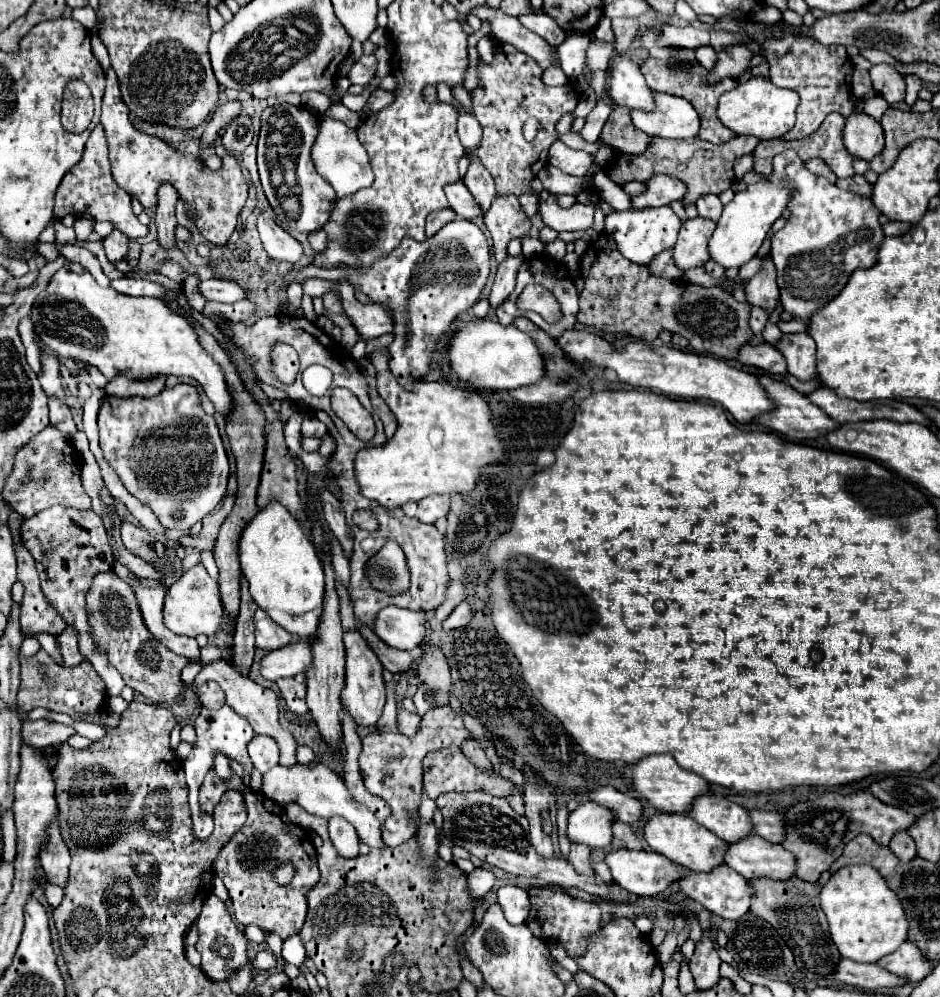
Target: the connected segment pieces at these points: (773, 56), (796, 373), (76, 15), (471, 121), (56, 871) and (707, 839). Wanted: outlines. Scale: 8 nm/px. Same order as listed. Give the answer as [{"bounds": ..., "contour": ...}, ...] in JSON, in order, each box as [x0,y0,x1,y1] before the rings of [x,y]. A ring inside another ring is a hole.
[{"bounds":[757,35,853,139],"contour":[[[787,35],[783,39],[757,39],[757,43],[765,49],[765,59],[771,65],[769,79],[777,87],[787,87],[799,93],[801,103],[797,107],[797,123],[795,127],[785,133],[781,139],[801,139],[811,135],[829,113],[841,113],[843,117],[851,115],[851,75],[853,65],[849,55],[835,55],[835,47],[825,47],[809,37],[793,37]]]},{"bounds":[775,333,817,381],"contour":[[[807,333],[783,335],[775,349],[785,357],[787,371],[799,381],[809,381],[817,377],[815,341]]]},{"bounds":[71,7,97,31],"contour":[[[85,7],[85,9],[75,9],[73,15],[71,15],[75,21],[79,21],[85,29],[93,31],[95,23],[97,23],[97,17],[95,17],[95,11],[91,7]]]},{"bounds":[457,109,482,151],"contour":[[[459,109],[459,119],[457,119],[457,133],[463,147],[469,151],[475,151],[477,149],[477,143],[481,141],[482,127],[479,127],[479,121],[467,113],[465,109]]]},{"bounds":[41,819,71,887],"contour":[[[55,819],[49,827],[49,843],[41,853],[41,867],[45,871],[47,883],[65,887],[67,885],[67,875],[69,875],[69,863],[71,863],[71,855],[69,849],[59,833],[59,821]]]},{"bounds":[645,813,729,873],"contour":[[[657,813],[653,819],[649,819],[649,823],[645,825],[645,839],[653,847],[653,851],[665,855],[667,859],[695,873],[707,873],[713,871],[717,865],[725,865],[725,853],[729,847],[729,843],[725,843],[703,825],[689,819],[687,815],[669,815],[669,813]]]}]

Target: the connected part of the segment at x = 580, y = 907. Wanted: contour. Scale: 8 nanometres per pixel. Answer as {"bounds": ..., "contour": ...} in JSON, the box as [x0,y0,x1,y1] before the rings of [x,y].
{"bounds":[529,889,601,957],"contour":[[[529,889],[531,897],[531,909],[535,913],[535,919],[541,923],[541,927],[533,929],[535,937],[541,937],[545,941],[559,941],[565,945],[571,957],[581,955],[587,947],[587,935],[597,931],[601,927],[601,911],[595,903],[581,901],[577,897],[567,895],[561,889]]]}

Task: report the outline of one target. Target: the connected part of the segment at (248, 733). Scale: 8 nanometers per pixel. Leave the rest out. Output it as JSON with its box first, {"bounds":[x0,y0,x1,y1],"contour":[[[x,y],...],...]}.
{"bounds":[183,705,254,840],"contour":[[[223,705],[219,711],[211,711],[211,709],[201,707],[199,715],[193,719],[193,727],[195,727],[195,733],[197,733],[197,740],[193,743],[193,751],[183,761],[183,767],[185,767],[185,775],[187,775],[187,787],[189,787],[189,805],[191,805],[191,811],[193,811],[193,831],[195,831],[197,838],[203,840],[208,838],[211,831],[214,830],[214,820],[212,813],[203,812],[200,807],[199,787],[203,785],[205,775],[215,767],[213,759],[219,753],[223,753],[231,761],[237,761],[245,769],[247,777],[251,777],[251,771],[253,771],[251,765],[253,763],[247,755],[247,744],[253,738],[254,731],[244,717],[233,711],[233,707],[227,707],[227,705]]]}

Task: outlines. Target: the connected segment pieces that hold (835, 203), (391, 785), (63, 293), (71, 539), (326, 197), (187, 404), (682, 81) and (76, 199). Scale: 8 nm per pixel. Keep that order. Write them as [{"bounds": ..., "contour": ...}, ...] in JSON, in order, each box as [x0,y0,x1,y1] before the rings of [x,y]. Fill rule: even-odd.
[{"bounds":[769,151,885,319],"contour":[[[783,151],[773,159],[773,175],[769,179],[779,185],[785,185],[787,181],[797,183],[797,191],[793,193],[793,199],[789,203],[791,217],[787,219],[787,225],[781,231],[777,231],[775,237],[771,239],[769,255],[777,267],[777,285],[781,291],[783,309],[799,319],[809,319],[811,313],[815,313],[819,307],[829,303],[845,287],[849,275],[855,269],[869,269],[871,265],[875,265],[879,245],[885,239],[879,223],[881,213],[873,205],[871,197],[841,191],[825,177],[817,177],[809,173],[795,151]]]},{"bounds":[359,705,487,847],"contour":[[[441,705],[441,707],[429,709],[421,717],[419,731],[413,737],[405,737],[400,733],[375,732],[361,739],[363,749],[359,755],[359,765],[361,765],[364,785],[369,793],[381,797],[391,807],[391,815],[387,817],[383,825],[383,841],[389,847],[397,847],[409,841],[411,837],[415,837],[414,819],[421,805],[424,757],[430,751],[445,749],[451,745],[463,749],[463,743],[469,738],[476,740],[483,749],[487,747],[483,739],[480,740],[465,727],[461,711],[455,711],[451,705]]]},{"bounds":[31,261,233,417],"contour":[[[65,261],[47,289],[35,299],[31,321],[43,345],[57,357],[83,359],[95,365],[107,381],[123,373],[137,381],[169,375],[191,377],[203,387],[217,413],[229,417],[233,411],[233,397],[221,365],[201,347],[187,319],[173,313],[161,299],[129,297],[111,287],[103,289],[79,263]]]},{"bounds":[17,507,125,695],"contour":[[[49,507],[41,511],[39,515],[33,515],[29,519],[23,519],[17,527],[19,541],[29,549],[29,553],[35,559],[35,567],[41,579],[41,589],[45,599],[55,607],[61,615],[61,619],[67,625],[73,625],[79,633],[79,649],[85,659],[91,661],[99,677],[105,681],[109,695],[119,695],[125,687],[119,671],[109,665],[107,651],[99,649],[89,625],[89,611],[85,603],[85,595],[91,589],[91,579],[97,573],[111,571],[113,569],[113,553],[111,545],[103,527],[101,517],[89,509],[89,511],[77,511],[73,507]]]},{"bounds":[257,105,335,233],"contour":[[[275,105],[261,113],[261,135],[257,145],[257,165],[265,195],[281,223],[299,233],[319,231],[331,217],[335,191],[315,171],[311,163],[311,147],[319,133],[319,121],[315,115],[295,105]]]},{"bounds":[99,385,229,529],"contour":[[[177,385],[151,399],[105,397],[99,411],[99,435],[101,449],[125,489],[149,505],[161,525],[189,529],[221,505],[227,493],[229,459],[215,419],[201,409],[195,387]],[[175,509],[183,509],[185,517],[173,519]]]},{"bounds":[637,29,739,145],"contour":[[[647,29],[647,31],[641,31],[641,35],[637,37],[637,41],[649,49],[649,59],[645,61],[645,65],[641,67],[641,73],[643,77],[647,79],[647,85],[657,91],[657,93],[669,93],[669,95],[677,95],[677,97],[683,97],[687,99],[695,111],[699,113],[701,117],[701,133],[699,133],[699,139],[705,139],[705,141],[711,141],[715,145],[719,143],[725,143],[727,139],[733,139],[735,133],[731,133],[719,119],[717,119],[717,101],[721,97],[721,93],[733,89],[735,85],[739,85],[735,79],[725,79],[717,85],[705,85],[705,75],[707,75],[707,69],[701,67],[695,59],[695,51],[693,49],[665,49],[665,47],[659,47],[657,45],[657,39],[661,37],[659,31],[655,29]]]},{"bounds":[53,125,147,239],"contour":[[[95,125],[95,129],[89,135],[89,141],[85,145],[85,153],[83,159],[79,161],[79,165],[75,165],[71,171],[67,171],[67,175],[61,179],[61,185],[55,193],[55,209],[53,215],[55,217],[65,217],[65,215],[91,215],[95,221],[109,221],[113,223],[113,229],[119,229],[121,233],[125,233],[129,239],[139,239],[147,235],[147,227],[139,223],[137,215],[131,209],[131,195],[127,195],[127,191],[119,189],[119,185],[115,183],[113,175],[111,175],[111,165],[109,165],[109,157],[107,157],[107,139],[105,139],[105,131],[103,125]]]}]

